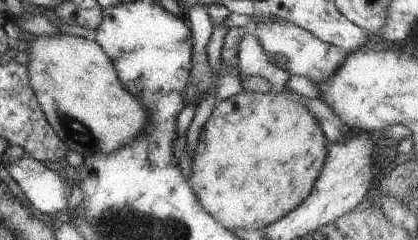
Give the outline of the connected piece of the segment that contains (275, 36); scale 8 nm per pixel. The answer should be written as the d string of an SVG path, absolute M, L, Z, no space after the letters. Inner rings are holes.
M283 19L272 23L257 23L251 28L271 64L284 71L289 71L291 75L305 76L316 84L331 76L331 73L343 64L349 54L344 48L323 42L312 32Z

